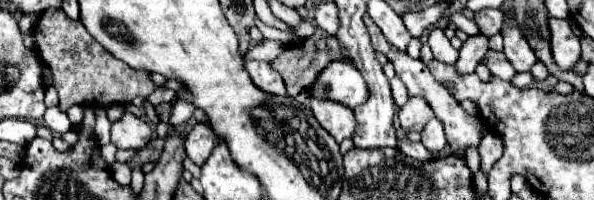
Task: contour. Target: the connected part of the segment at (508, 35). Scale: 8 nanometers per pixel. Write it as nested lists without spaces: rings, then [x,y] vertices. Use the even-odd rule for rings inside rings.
[[[505,17],[503,19],[503,27],[501,27],[501,35],[503,35],[503,43],[505,43],[505,57],[507,61],[513,65],[513,69],[517,73],[521,71],[529,71],[533,67],[533,63],[537,61],[533,49],[529,47],[529,43],[525,41],[523,33],[517,29],[515,17]]]

